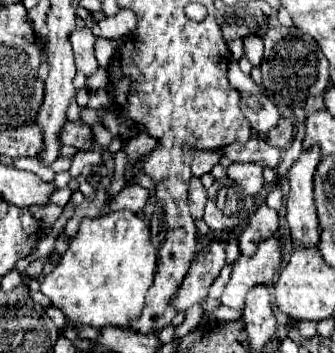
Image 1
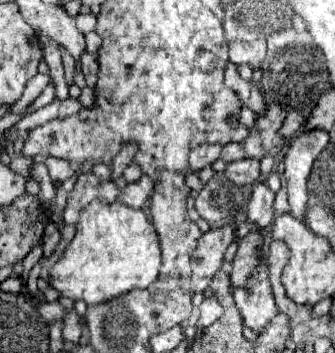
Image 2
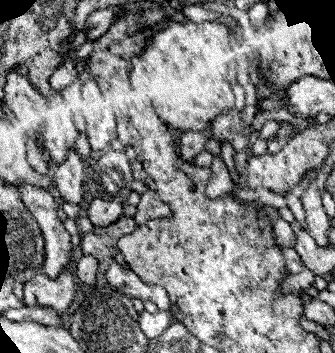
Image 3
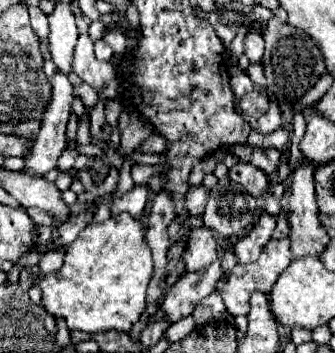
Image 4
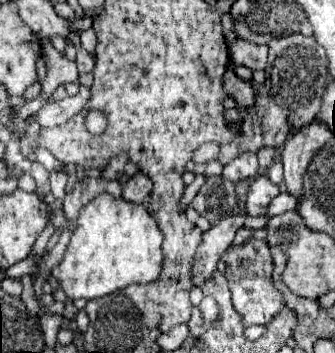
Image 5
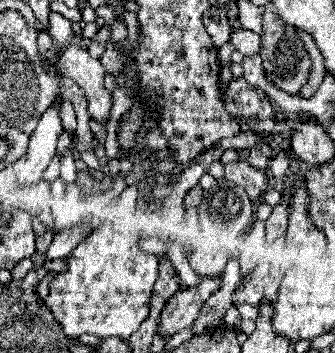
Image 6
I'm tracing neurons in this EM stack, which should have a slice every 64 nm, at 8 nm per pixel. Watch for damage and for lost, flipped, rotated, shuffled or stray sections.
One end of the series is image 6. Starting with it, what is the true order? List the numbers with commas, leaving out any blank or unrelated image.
6, 4, 1, 3, 2, 5

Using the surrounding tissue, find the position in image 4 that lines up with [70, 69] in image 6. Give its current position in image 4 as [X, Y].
[76, 71]

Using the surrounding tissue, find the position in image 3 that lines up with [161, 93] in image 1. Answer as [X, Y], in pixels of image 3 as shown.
[215, 246]

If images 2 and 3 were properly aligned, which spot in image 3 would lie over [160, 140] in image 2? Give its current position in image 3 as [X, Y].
[195, 204]

